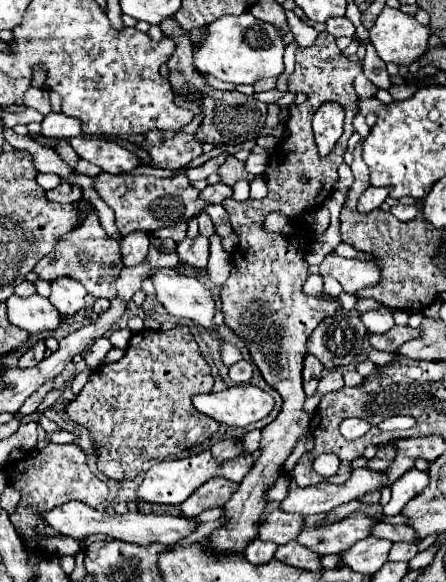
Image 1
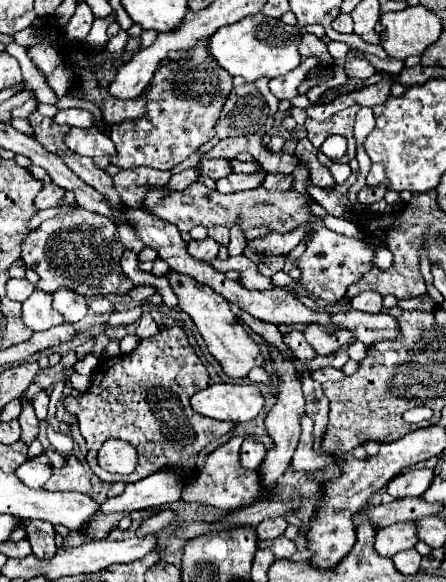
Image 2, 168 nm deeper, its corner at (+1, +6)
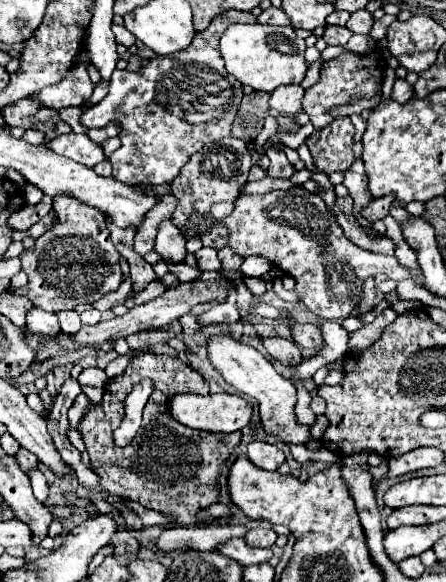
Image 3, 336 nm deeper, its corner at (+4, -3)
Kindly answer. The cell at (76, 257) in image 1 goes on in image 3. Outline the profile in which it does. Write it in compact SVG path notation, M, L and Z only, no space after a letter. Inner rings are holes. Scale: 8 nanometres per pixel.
M66 195L53 198L53 210L58 213L58 223L40 235L34 247L20 253L22 269L28 275L28 285L18 289L36 307L46 311L74 309L80 303L96 303L106 293L112 293L124 281L120 271L120 253L110 241L110 233L104 225L104 215Z

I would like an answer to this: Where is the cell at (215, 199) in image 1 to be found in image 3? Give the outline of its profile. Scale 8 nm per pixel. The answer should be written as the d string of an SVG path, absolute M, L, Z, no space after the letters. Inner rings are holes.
M264 177L262 181L254 181L254 183L246 183L246 187L242 185L240 193L270 193L276 189L288 189L292 183L288 179L272 179L272 177Z

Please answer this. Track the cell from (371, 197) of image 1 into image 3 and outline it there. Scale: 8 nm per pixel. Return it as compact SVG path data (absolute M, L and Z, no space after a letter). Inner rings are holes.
M384 195L384 197L378 197L378 199L372 199L364 209L362 209L362 217L368 219L370 223L382 219L388 215L390 211L390 205L392 205L392 195Z

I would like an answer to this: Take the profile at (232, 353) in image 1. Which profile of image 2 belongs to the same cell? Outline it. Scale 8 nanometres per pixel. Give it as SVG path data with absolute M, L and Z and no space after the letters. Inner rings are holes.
M173 272L169 276L169 284L179 298L179 308L195 320L209 354L215 356L215 360L221 364L223 372L229 378L245 378L251 372L251 368L263 368L265 358L261 356L259 346L247 334L247 330L243 328L239 318L233 314L231 304L221 294L217 294L215 290L211 290L205 284L197 284L191 276L185 276L179 272Z

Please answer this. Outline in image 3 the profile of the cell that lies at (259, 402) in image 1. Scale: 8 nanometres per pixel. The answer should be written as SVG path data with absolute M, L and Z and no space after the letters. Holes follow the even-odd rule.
M182 393L170 399L170 411L174 419L178 419L182 425L190 429L202 429L210 433L232 433L244 429L250 423L252 403L240 395L228 395L228 393L216 393L206 397L194 393Z

